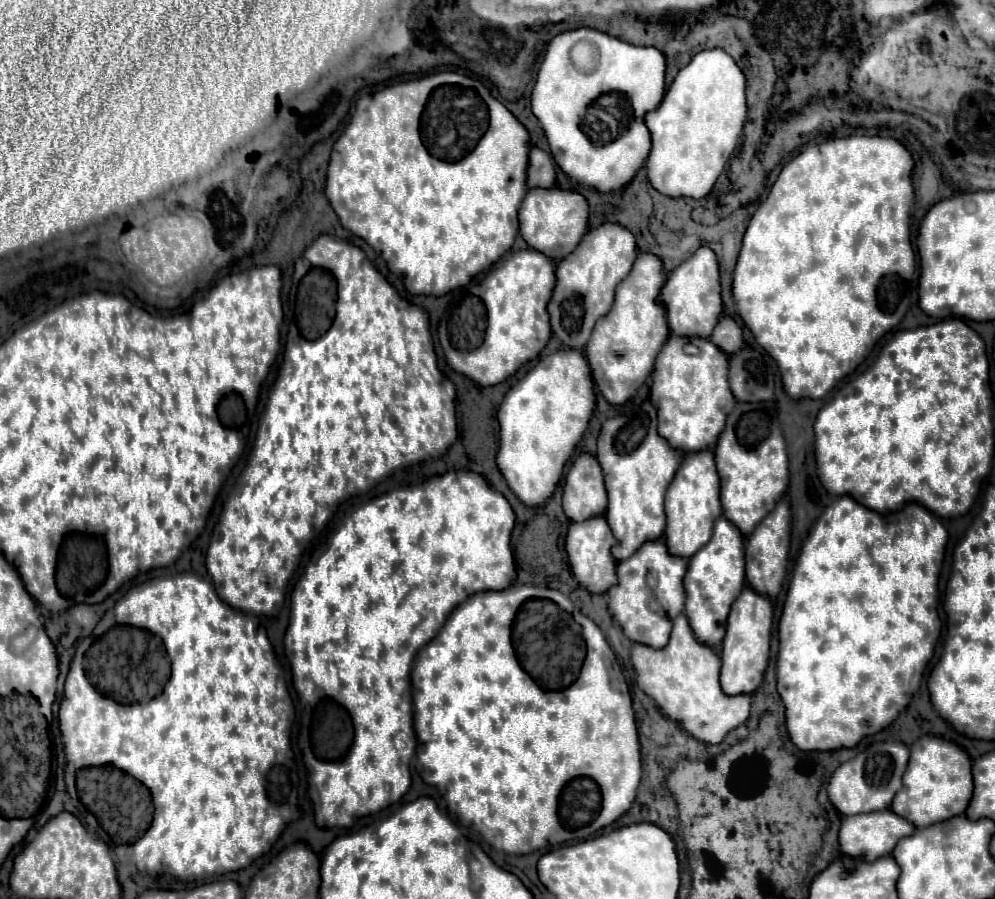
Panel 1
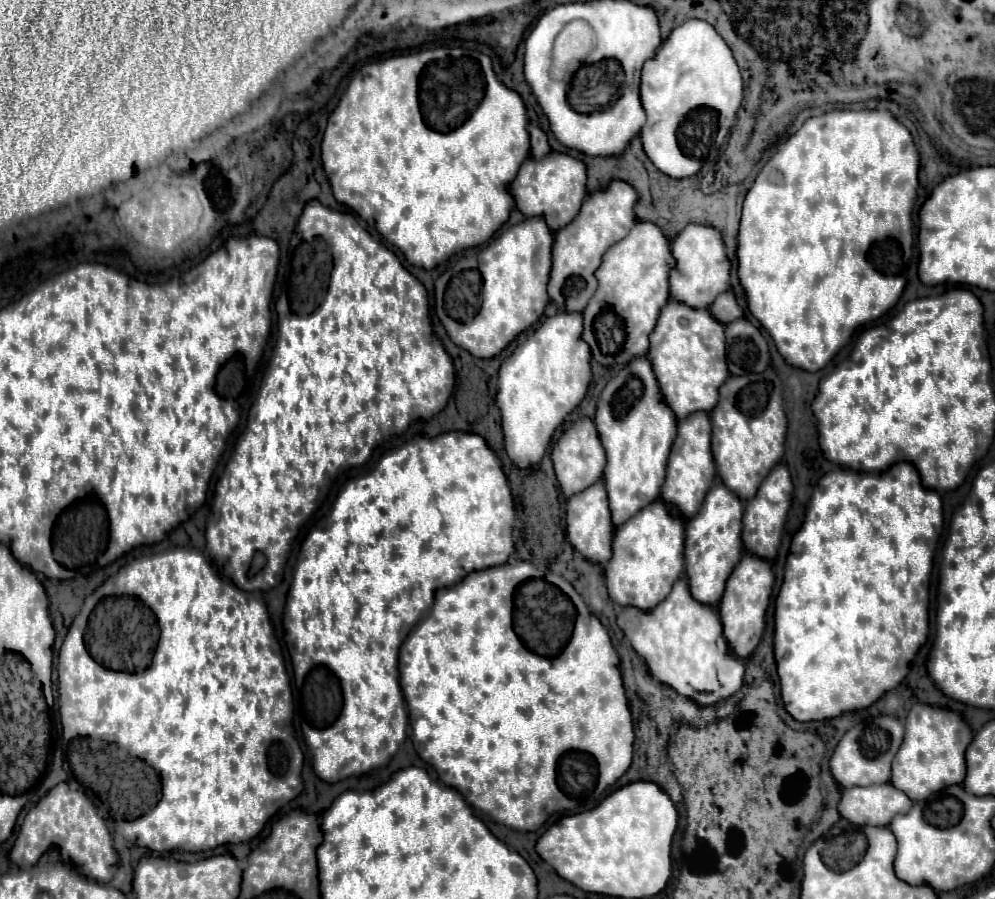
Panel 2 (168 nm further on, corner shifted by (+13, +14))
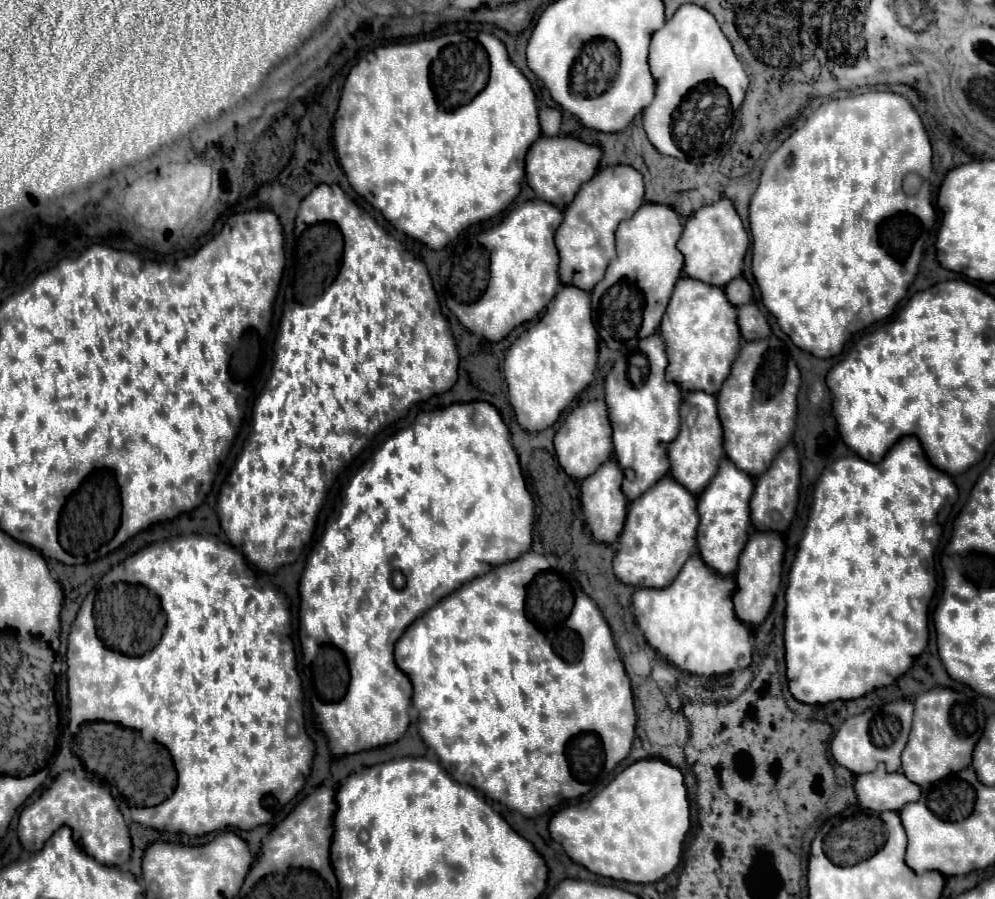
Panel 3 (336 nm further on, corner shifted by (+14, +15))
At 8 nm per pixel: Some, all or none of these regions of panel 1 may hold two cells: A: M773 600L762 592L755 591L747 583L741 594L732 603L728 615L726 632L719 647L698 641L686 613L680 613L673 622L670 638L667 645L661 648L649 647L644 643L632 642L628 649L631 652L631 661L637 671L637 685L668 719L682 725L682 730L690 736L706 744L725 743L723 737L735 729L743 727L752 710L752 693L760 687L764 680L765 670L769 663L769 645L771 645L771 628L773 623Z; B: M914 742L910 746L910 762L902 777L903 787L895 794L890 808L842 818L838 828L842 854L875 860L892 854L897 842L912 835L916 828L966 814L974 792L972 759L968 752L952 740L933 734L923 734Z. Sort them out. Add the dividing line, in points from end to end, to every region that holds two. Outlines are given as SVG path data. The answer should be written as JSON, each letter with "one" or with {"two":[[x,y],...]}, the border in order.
{"A":{"two":[[719,647],[719,681],[722,689],[728,694],[737,694],[740,691],[751,694]]},"B":{"two":[[889,808],[906,818],[916,827]]}}

